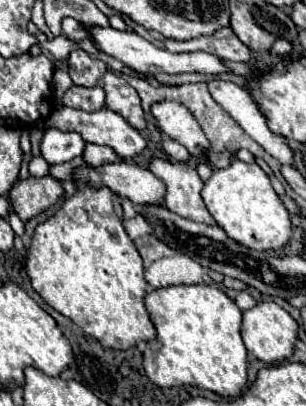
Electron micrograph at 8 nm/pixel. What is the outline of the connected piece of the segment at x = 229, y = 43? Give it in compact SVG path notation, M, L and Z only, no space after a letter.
M229 26L209 34L201 36L189 42L177 42L177 40L165 40L163 44L169 52L191 52L191 50L205 50L211 54L221 56L223 60L233 60L233 62L249 62L251 50L233 34Z

